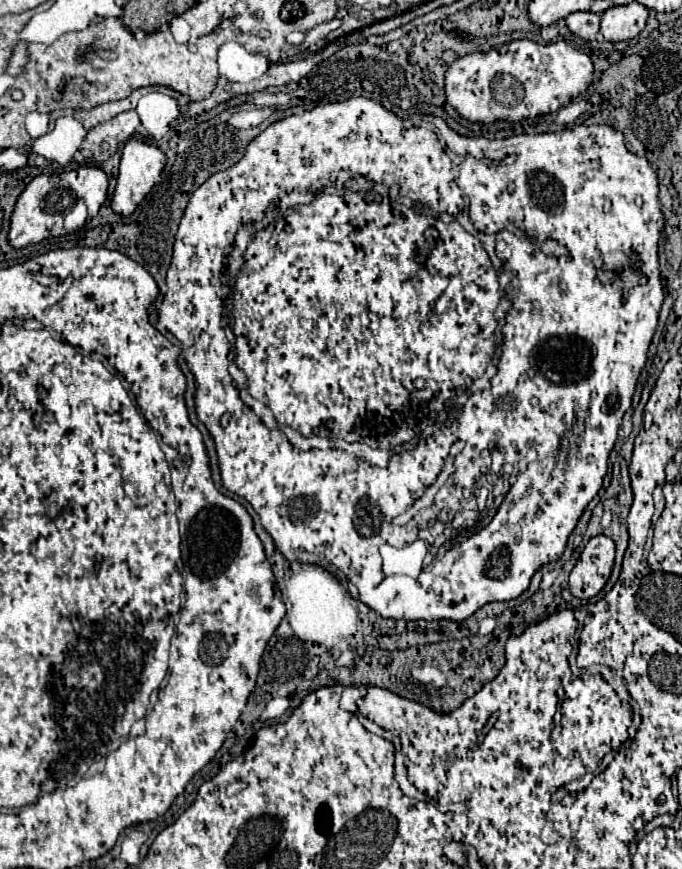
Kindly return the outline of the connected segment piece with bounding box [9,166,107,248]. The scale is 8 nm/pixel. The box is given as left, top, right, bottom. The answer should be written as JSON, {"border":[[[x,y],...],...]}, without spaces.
{"border":[[[83,166],[71,172],[61,172],[55,176],[41,174],[33,178],[15,204],[15,212],[11,216],[9,242],[15,248],[23,248],[27,244],[37,244],[45,238],[63,236],[63,218],[65,212],[71,210],[77,202],[85,202],[89,210],[89,218],[93,218],[101,204],[107,198],[107,174],[97,166]]]}

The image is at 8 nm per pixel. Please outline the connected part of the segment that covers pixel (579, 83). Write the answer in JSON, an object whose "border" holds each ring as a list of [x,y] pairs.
{"border":[[[513,40],[487,52],[471,52],[457,58],[445,72],[447,102],[471,122],[521,120],[555,112],[579,96],[593,80],[589,56],[575,50],[565,40],[537,44],[531,40]]]}

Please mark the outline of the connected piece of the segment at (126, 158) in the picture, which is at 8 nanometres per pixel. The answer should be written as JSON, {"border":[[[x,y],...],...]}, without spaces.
{"border":[[[135,138],[127,140],[121,156],[117,188],[111,200],[113,212],[123,216],[133,214],[137,204],[159,182],[165,162],[167,158],[157,146]]]}

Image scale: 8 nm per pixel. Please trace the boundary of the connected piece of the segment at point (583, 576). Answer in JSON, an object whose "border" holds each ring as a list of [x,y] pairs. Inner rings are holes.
{"border":[[[595,536],[583,548],[569,574],[569,590],[579,600],[589,600],[603,590],[615,562],[615,542],[609,536]]]}

